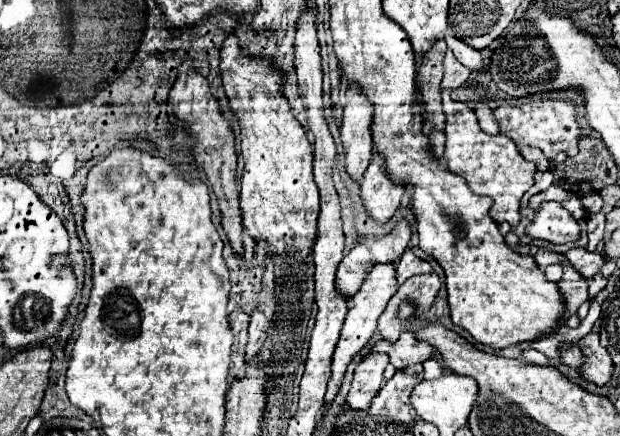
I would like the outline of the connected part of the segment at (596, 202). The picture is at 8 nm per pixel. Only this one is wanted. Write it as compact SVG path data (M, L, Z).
M594 192L594 194L582 194L582 196L580 196L580 202L582 202L582 206L586 208L588 214L600 212L600 208L602 208L602 204L604 204L604 200L602 200L602 196L600 196L598 192Z

